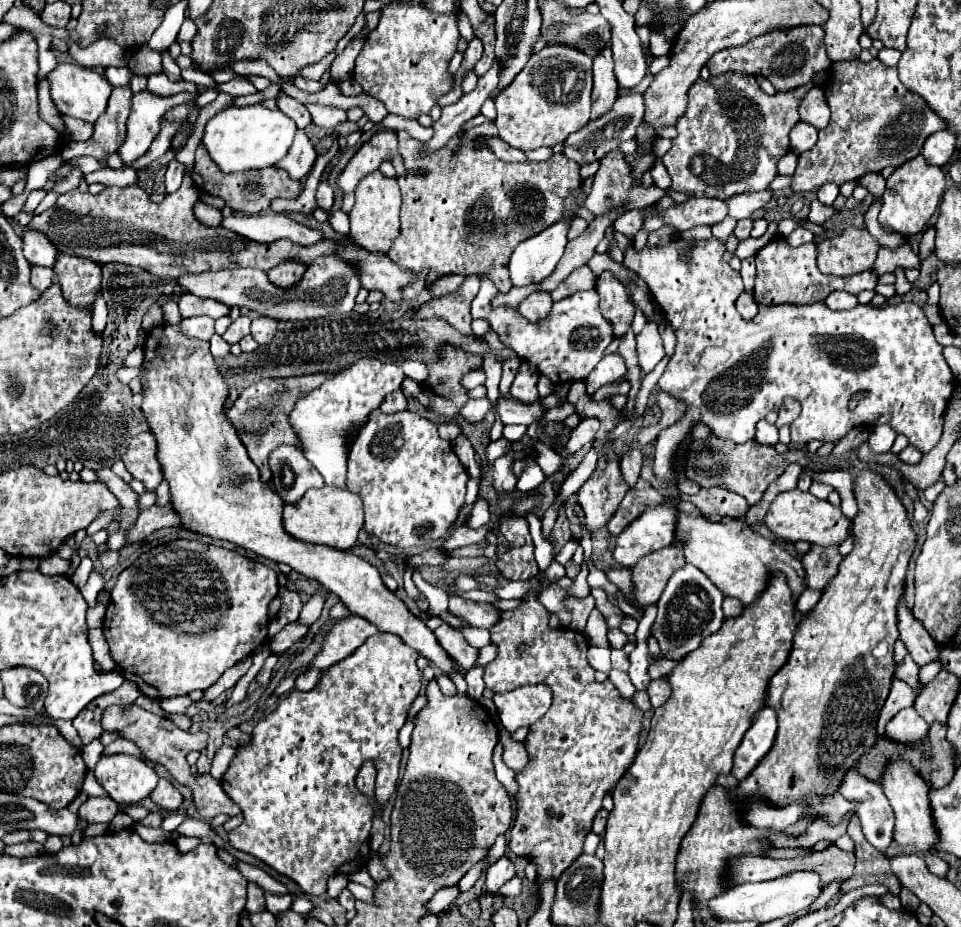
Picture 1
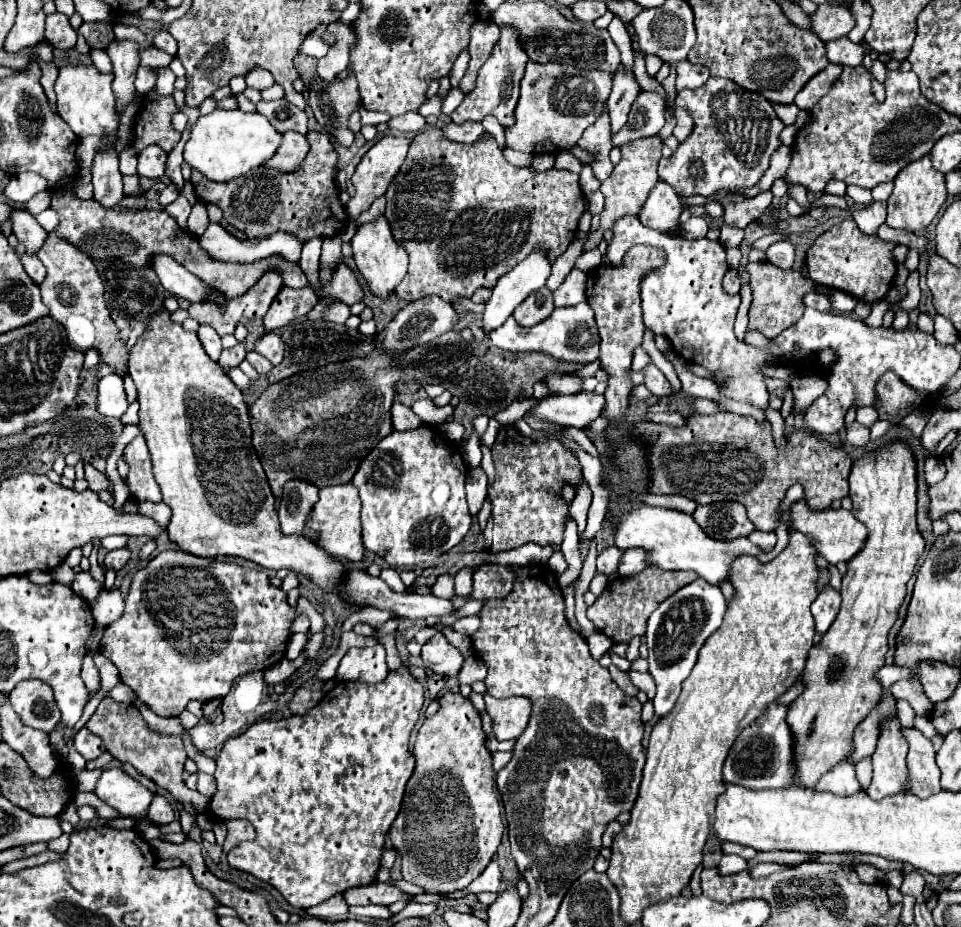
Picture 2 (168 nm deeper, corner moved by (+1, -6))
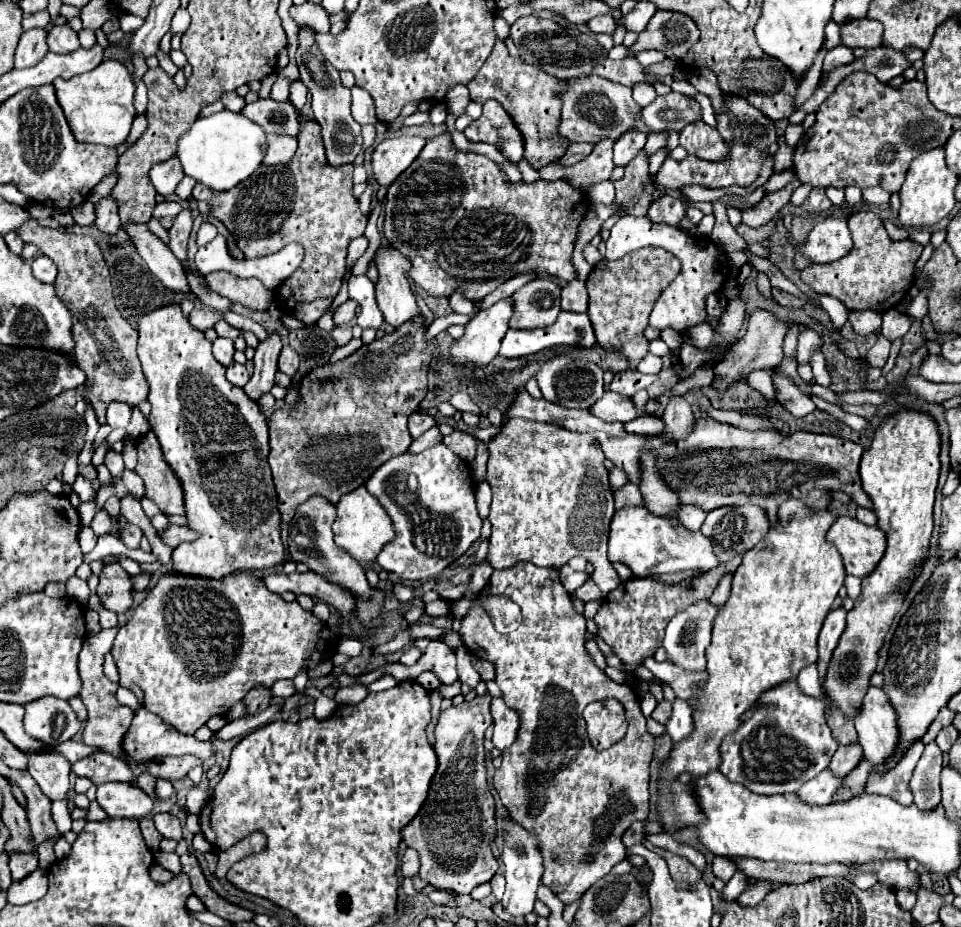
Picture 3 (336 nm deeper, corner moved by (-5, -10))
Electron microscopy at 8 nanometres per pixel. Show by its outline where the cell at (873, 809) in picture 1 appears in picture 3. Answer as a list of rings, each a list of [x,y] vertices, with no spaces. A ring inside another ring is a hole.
[[[826,768],[816,778],[808,780],[808,784],[804,784],[804,788],[800,788],[798,796],[808,804],[822,806],[822,804],[830,804],[830,800],[834,800],[834,796],[838,794],[838,790],[842,786],[844,786],[844,778],[836,776],[830,768]]]

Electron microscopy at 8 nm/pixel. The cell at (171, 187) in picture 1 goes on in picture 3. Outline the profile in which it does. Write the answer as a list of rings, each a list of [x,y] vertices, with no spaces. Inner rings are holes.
[[[164,200],[160,204],[156,204],[154,208],[154,218],[164,218],[164,216],[176,216],[182,210],[182,206],[178,202],[172,200]]]

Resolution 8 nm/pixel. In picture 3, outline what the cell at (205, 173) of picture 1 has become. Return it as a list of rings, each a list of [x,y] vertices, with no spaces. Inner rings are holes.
[[[300,116],[302,130],[296,136],[298,138],[298,150],[296,156],[282,166],[260,166],[258,176],[248,178],[246,182],[240,184],[240,188],[232,188],[226,192],[216,192],[204,184],[196,184],[192,196],[196,200],[204,200],[210,204],[210,214],[216,216],[218,220],[224,222],[224,226],[236,234],[238,246],[244,252],[246,258],[260,258],[274,254],[282,250],[288,242],[298,242],[304,246],[306,254],[300,264],[300,270],[296,270],[286,282],[284,290],[276,290],[274,302],[282,312],[292,310],[292,306],[300,300],[316,300],[316,298],[336,298],[342,276],[346,270],[346,250],[348,244],[364,234],[368,216],[364,216],[358,208],[358,200],[352,196],[352,164],[342,164],[342,166],[332,166],[326,162],[324,154],[324,144],[320,136],[320,126],[314,120],[308,120],[306,116]]]

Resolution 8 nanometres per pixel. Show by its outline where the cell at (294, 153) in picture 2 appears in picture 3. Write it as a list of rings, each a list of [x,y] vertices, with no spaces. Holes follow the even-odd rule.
[[[268,134],[268,152],[264,156],[264,164],[274,166],[274,164],[288,164],[292,156],[296,154],[298,140],[294,136],[278,136],[278,134]]]

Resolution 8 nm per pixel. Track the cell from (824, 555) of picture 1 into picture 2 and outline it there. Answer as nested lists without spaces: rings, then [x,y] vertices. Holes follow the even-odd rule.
[[[828,586],[824,592],[818,594],[818,598],[812,604],[812,616],[816,620],[816,634],[824,636],[828,632],[830,624],[838,616],[838,608],[840,608],[840,594],[832,586]]]

